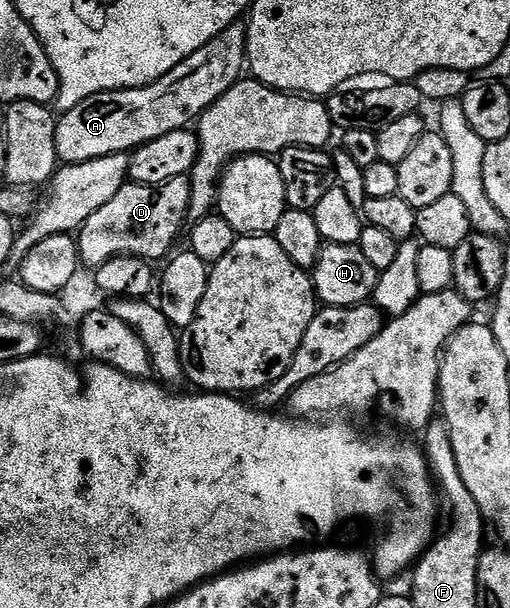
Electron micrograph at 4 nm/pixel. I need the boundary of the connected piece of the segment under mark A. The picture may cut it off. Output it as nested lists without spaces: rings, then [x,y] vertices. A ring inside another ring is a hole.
[[[243,22],[232,23],[221,35],[214,37],[198,53],[186,57],[166,77],[154,81],[145,87],[135,87],[125,91],[107,91],[98,93],[94,97],[86,97],[74,109],[63,112],[56,121],[56,148],[60,163],[67,165],[69,163],[85,163],[94,161],[98,157],[110,157],[111,155],[123,155],[131,152],[133,149],[154,141],[158,137],[166,137],[166,133],[174,133],[191,128],[199,120],[201,113],[226,89],[230,89],[234,84],[240,82],[246,71],[246,60],[248,57],[248,28]]]

